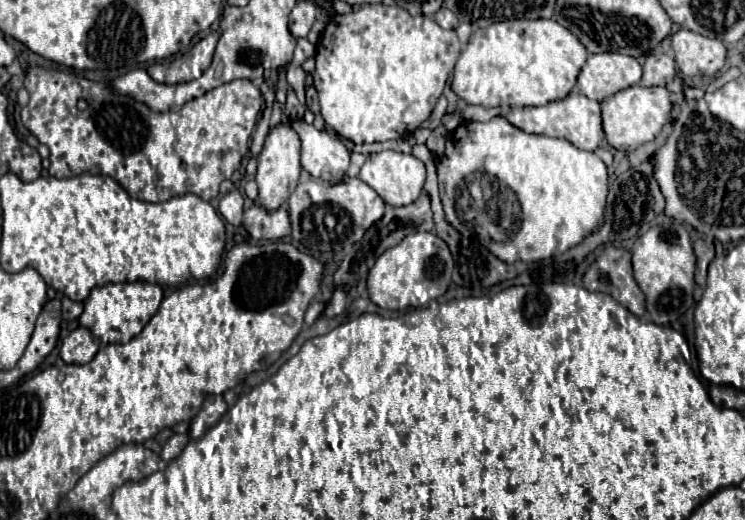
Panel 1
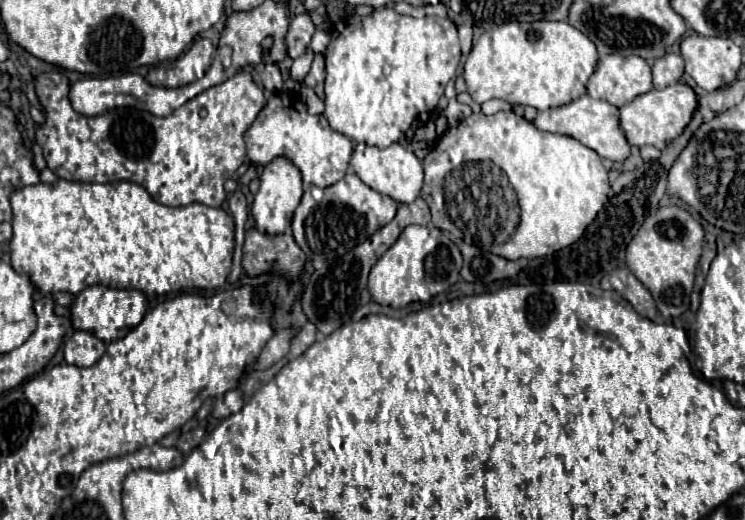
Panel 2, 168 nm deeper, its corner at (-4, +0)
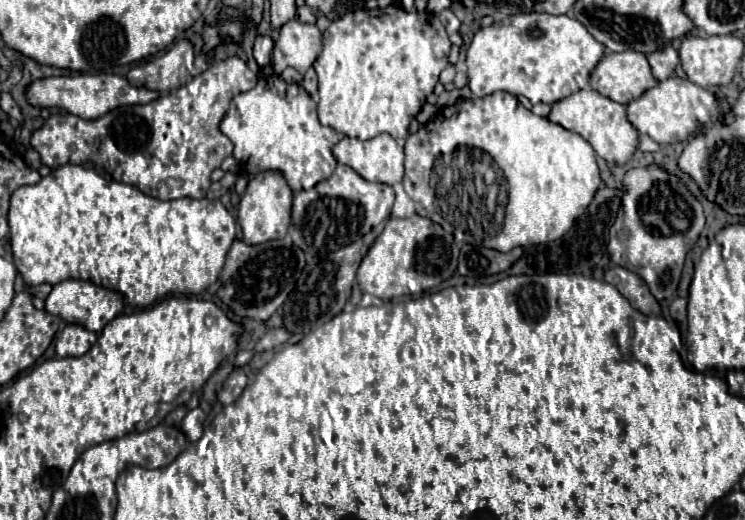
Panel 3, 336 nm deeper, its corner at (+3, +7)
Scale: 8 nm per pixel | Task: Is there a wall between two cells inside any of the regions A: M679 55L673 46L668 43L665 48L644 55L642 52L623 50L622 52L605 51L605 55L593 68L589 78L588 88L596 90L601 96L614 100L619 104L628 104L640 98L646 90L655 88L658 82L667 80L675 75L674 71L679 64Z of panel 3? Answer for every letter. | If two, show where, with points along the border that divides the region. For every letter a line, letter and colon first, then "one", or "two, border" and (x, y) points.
A: two, border (646, 55), (645, 58), (649, 64), (651, 74), (657, 82)

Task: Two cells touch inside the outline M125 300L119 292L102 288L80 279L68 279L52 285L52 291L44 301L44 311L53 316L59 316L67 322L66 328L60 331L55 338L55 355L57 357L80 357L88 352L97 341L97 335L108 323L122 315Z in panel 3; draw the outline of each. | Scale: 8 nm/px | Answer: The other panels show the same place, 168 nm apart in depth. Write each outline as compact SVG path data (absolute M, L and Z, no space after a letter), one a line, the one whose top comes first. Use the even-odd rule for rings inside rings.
M68 279L52 285L52 291L44 301L44 311L53 316L59 316L68 324L79 324L89 332L98 334L104 329L105 323L122 315L125 304L123 296L115 290L108 290L85 280Z
M67 324L55 338L55 355L57 357L83 356L96 343L97 335L79 324Z

